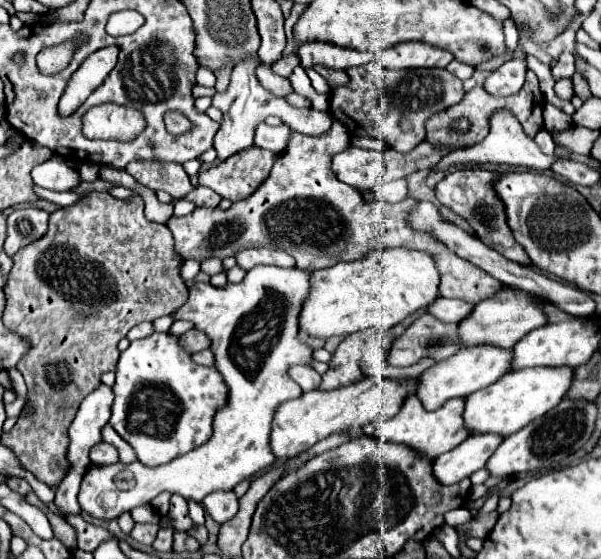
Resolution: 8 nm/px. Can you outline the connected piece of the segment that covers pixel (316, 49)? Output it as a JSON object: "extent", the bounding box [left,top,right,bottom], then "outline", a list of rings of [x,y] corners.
{"extent":[298,42,374,70],"outline":[[[304,42],[298,54],[304,68],[324,64],[336,70],[348,70],[350,66],[368,64],[374,58],[370,52],[356,52],[350,48],[340,48],[330,42]]]}

